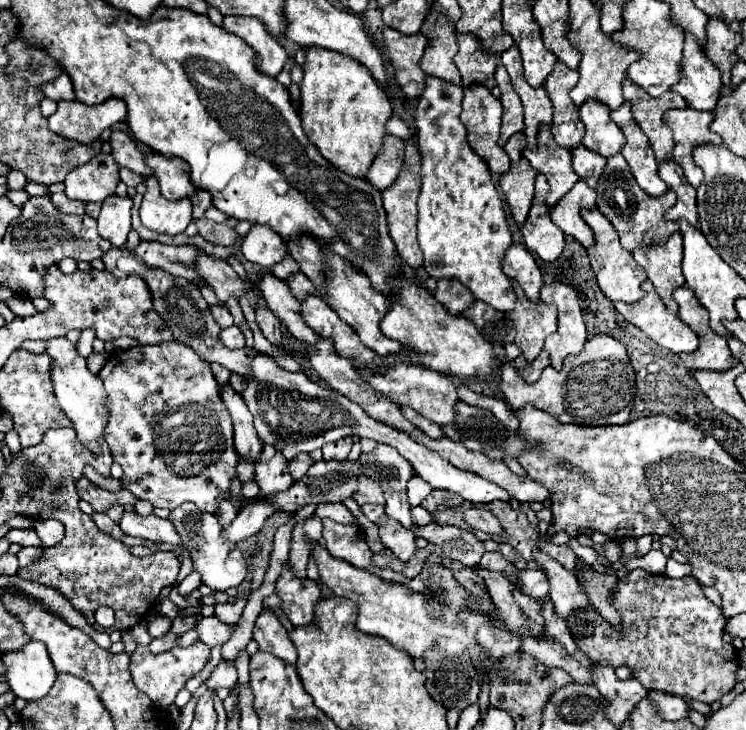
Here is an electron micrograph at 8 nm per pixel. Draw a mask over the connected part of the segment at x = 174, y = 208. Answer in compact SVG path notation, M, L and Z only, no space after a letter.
M148 176L146 180L146 194L140 206L142 224L154 232L162 234L180 234L192 222L192 202L188 198L180 200L166 200L160 194L158 180Z

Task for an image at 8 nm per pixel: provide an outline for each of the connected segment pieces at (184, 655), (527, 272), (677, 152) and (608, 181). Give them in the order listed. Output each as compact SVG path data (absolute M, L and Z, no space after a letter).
M196 642L188 648L172 648L162 654L152 654L148 646L138 646L136 652L130 656L130 668L132 668L132 678L134 684L138 686L140 692L144 692L158 708L166 708L174 704L176 694L184 688L184 684L196 676L210 660L210 648Z
M516 242L510 244L510 248L502 256L502 270L508 278L514 278L524 288L530 300L540 298L540 286L544 284L542 274L540 268L536 266L534 256L528 252L524 244L516 244Z
M694 108L668 110L664 114L664 124L674 132L674 160L682 166L688 182L698 188L704 182L704 172L692 160L692 150L696 146L712 144L720 146L720 136L710 132L710 124L714 120L712 112L700 112Z
M622 154L608 158L608 164L600 176L596 194L598 194L598 210L612 222L612 226L620 236L622 246L630 252L644 246L662 246L678 230L676 222L664 220L664 212L676 204L676 194L670 190L660 198L646 196L646 192L638 188L636 180L632 180L630 168Z

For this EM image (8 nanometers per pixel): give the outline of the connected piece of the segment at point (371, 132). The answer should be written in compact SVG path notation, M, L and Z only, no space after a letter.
M310 46L304 62L302 90L302 128L318 152L340 170L364 178L386 134L386 120L392 116L392 104L384 88L374 80L364 64L346 54Z

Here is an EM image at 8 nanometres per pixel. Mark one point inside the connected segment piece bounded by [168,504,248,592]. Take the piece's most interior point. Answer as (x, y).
(222, 566)

